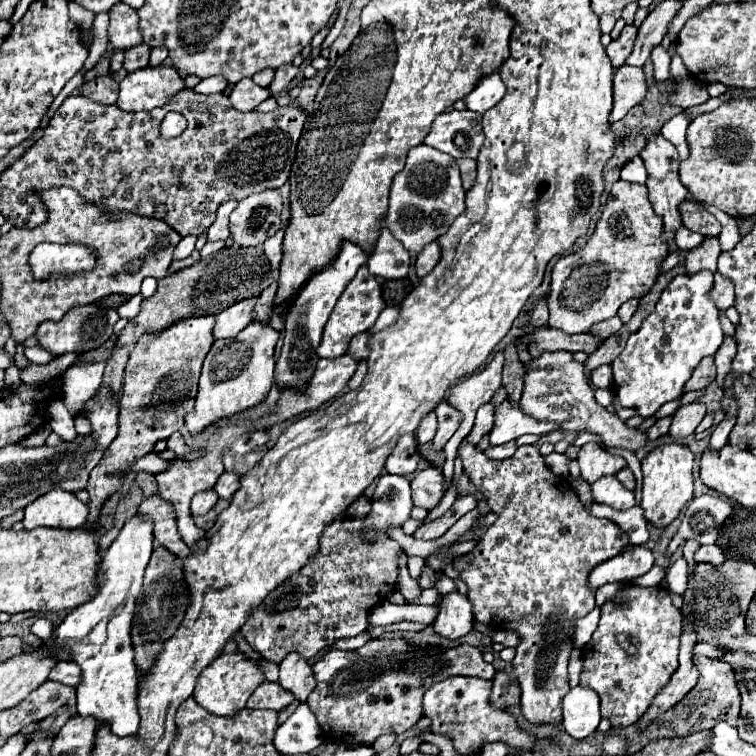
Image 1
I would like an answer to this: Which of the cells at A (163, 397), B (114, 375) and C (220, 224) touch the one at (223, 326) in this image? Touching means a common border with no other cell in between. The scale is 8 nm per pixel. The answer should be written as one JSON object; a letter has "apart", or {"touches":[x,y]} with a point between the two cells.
{"A":{"touches":[213,327]},"B":{"touches":[236,302]},"C":"apart"}

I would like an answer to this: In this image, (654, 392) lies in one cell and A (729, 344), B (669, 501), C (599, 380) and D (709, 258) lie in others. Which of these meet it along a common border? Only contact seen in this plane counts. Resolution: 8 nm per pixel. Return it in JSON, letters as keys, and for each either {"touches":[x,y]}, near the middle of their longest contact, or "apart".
{"A":{"touches":[720,345]},"B":"apart","C":{"touches":[612,376]},"D":{"touches":[700,271]}}

